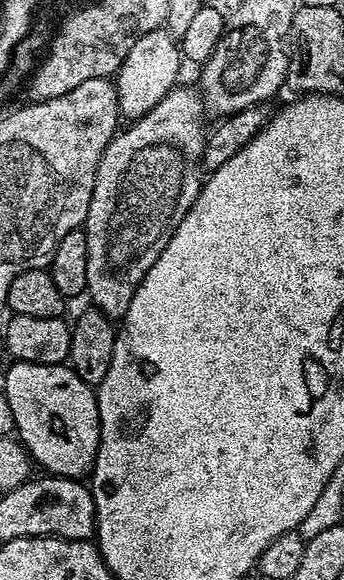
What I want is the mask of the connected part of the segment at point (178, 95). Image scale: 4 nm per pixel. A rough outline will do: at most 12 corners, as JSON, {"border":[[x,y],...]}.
{"border":[[172,88],[101,154],[90,303],[122,321],[203,188],[203,97]]}

